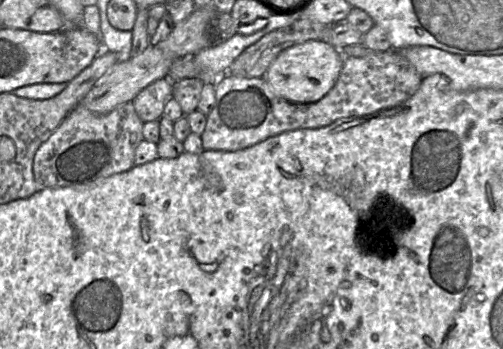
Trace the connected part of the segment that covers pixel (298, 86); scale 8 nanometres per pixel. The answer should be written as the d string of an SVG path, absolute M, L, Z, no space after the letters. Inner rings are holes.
M322 40L291 46L276 57L265 73L273 92L292 103L315 103L335 85L343 67L343 53Z

